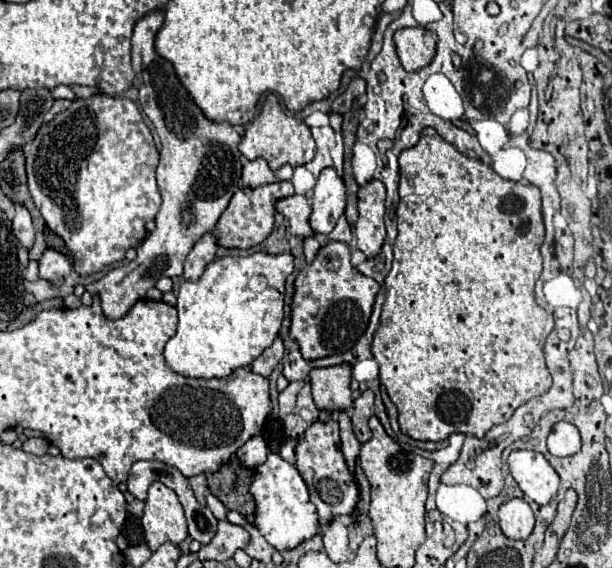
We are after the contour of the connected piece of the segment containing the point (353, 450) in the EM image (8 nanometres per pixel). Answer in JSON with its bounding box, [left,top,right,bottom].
[340,411,360,473]

